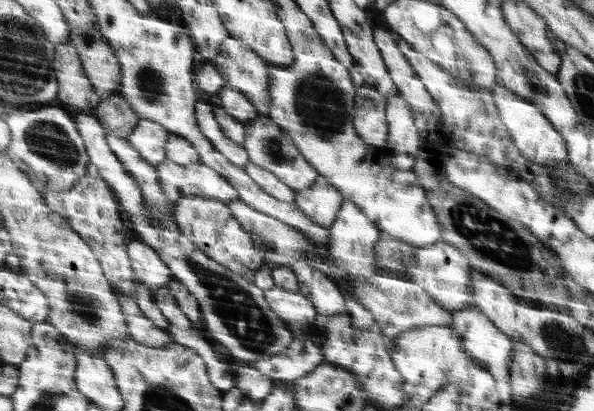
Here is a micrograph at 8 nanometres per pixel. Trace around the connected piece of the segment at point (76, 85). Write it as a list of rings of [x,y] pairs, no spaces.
[[[72,43],[57,45],[56,69],[60,78],[60,99],[68,105],[90,109],[96,107],[100,97],[94,93],[90,78],[83,69],[82,59]]]

